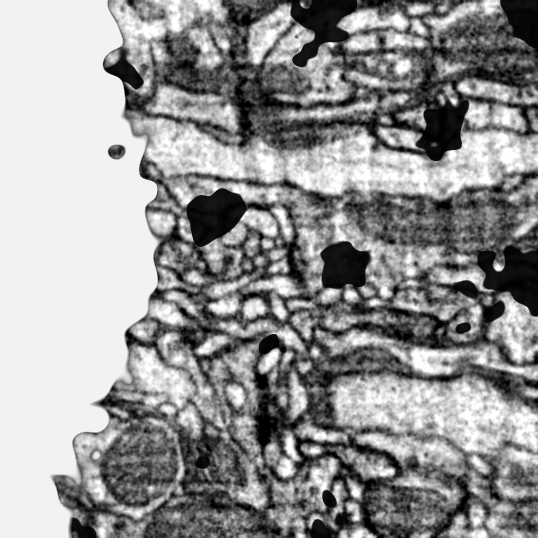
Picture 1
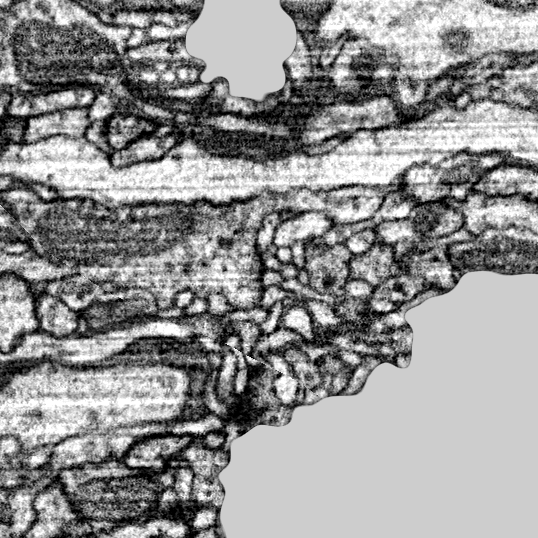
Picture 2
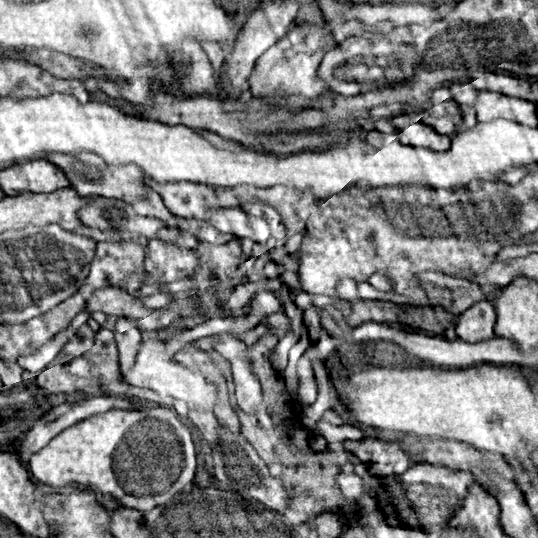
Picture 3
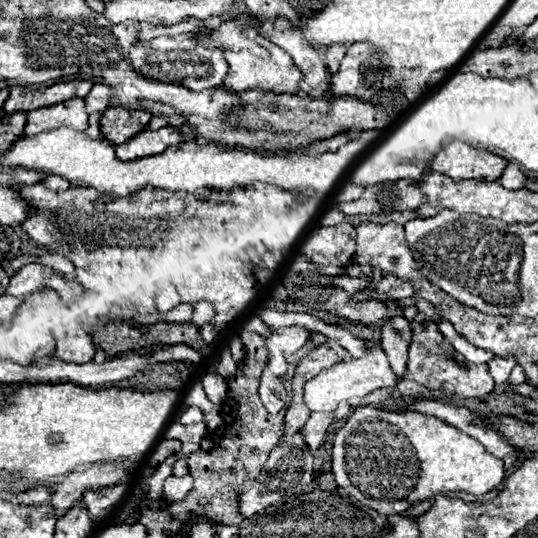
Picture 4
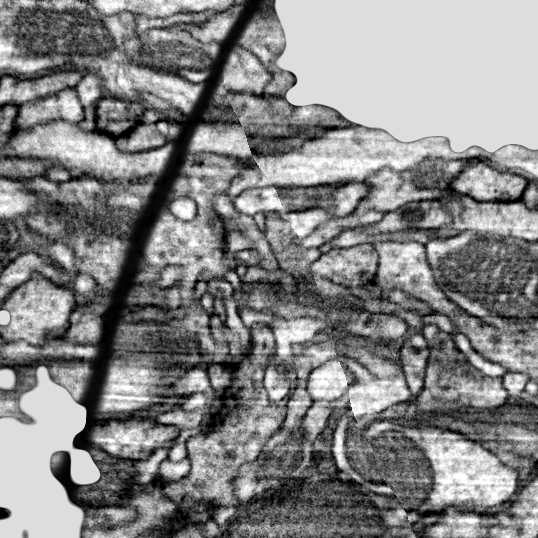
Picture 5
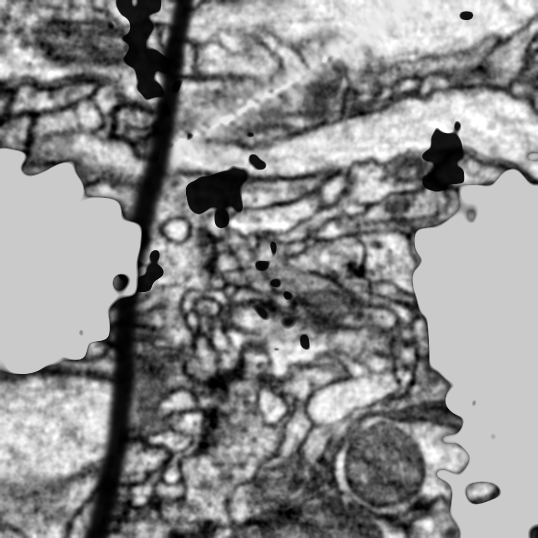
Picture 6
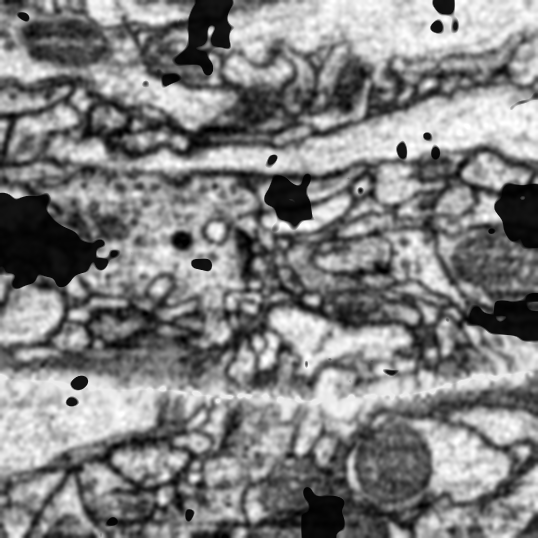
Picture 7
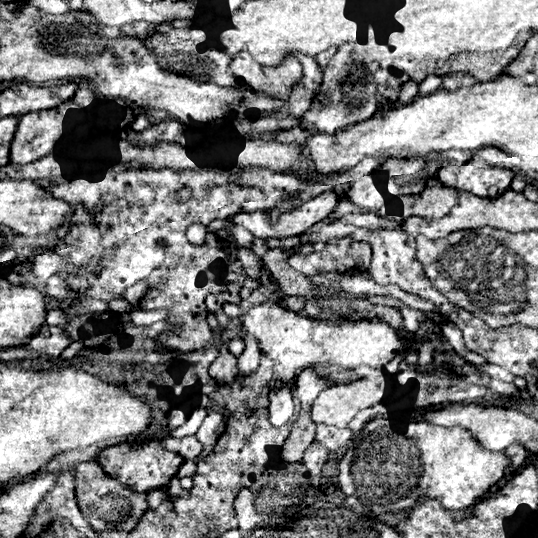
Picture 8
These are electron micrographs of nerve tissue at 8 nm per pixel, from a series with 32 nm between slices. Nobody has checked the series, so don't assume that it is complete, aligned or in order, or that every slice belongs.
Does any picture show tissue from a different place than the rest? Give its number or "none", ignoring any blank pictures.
none

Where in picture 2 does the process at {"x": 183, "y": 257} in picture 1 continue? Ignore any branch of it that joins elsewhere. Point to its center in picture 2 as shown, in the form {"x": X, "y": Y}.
{"x": 377, "y": 264}

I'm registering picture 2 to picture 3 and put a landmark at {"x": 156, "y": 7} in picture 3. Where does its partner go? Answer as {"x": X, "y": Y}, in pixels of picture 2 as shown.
{"x": 385, "y": 11}

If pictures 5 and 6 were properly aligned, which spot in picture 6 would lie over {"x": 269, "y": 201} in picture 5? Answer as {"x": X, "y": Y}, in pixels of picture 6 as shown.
{"x": 264, "y": 221}

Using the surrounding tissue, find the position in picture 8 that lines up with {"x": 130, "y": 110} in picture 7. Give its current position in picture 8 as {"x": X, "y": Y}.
{"x": 136, "y": 108}

